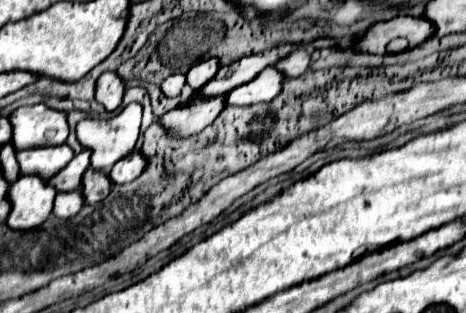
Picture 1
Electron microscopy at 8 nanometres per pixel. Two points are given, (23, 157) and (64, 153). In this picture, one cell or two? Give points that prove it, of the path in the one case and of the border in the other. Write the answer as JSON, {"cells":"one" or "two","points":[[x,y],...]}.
{"cells":"one","points":[[26,163],[57,159]]}

